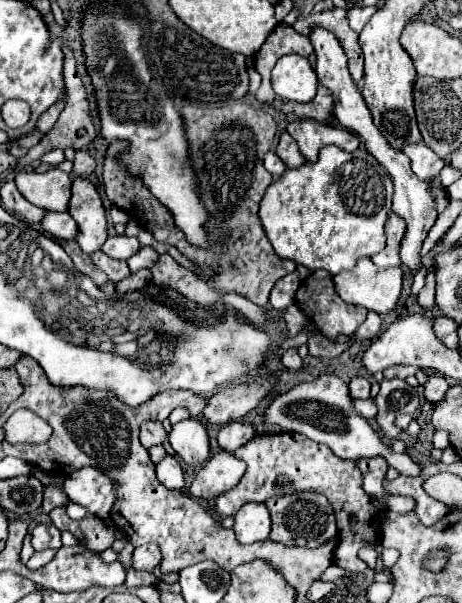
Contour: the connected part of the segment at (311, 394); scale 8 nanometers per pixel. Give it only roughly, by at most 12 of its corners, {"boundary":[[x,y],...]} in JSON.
{"boundary":[[338,376],[278,394],[264,424],[326,444],[338,458],[382,456],[420,476],[352,408]]}

